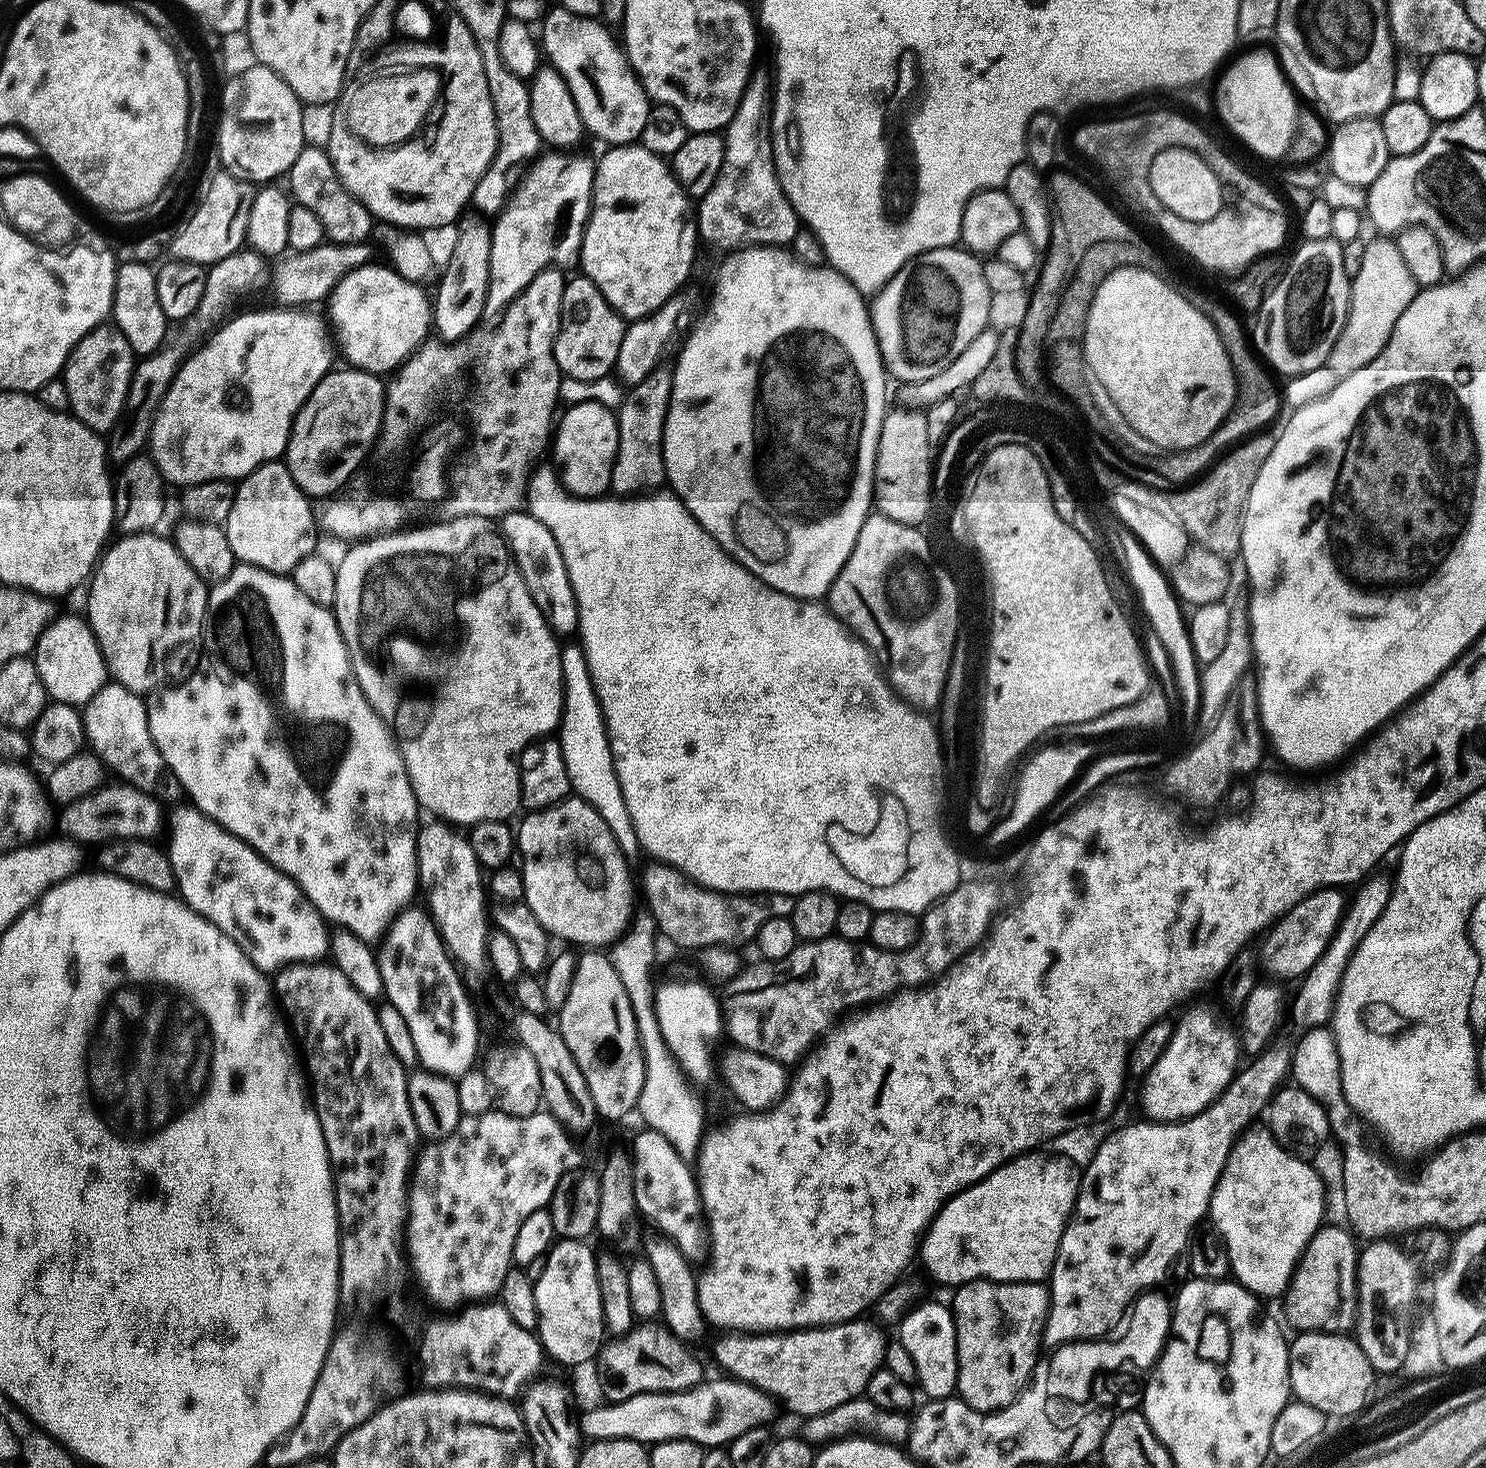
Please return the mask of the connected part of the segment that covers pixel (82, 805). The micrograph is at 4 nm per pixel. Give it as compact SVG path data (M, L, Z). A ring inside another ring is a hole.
M105 783L86 797L63 805L60 812L60 828L65 837L81 846L103 845L105 842L121 840L152 840L155 832L162 828L161 801L151 792L144 792L133 784Z

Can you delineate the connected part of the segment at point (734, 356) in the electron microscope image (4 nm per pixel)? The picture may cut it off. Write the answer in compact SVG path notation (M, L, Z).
M741 248L731 254L723 257L724 265L720 268L720 277L716 280L716 297L712 300L712 313L708 320L700 320L696 324L696 329L688 336L688 341L684 344L684 349L680 352L676 364L672 368L672 393L670 394L670 406L666 414L664 423L664 475L671 491L684 505L685 511L704 528L706 534L718 542L718 546L723 552L728 553L733 560L737 560L741 566L748 572L754 573L761 582L778 590L787 596L794 596L798 600L819 601L827 597L828 587L834 582L834 578L842 570L846 558L850 558L850 550L854 550L854 542L858 542L858 530L862 530L862 522L874 508L874 485L876 482L876 451L878 442L882 434L882 422L886 413L889 411L888 404L888 384L889 377L886 375L884 359L880 356L880 347L876 341L876 335L872 330L872 320L870 317L870 308L866 303L865 297L857 292L839 272L828 266L818 268L807 268L804 264L798 263L791 251L784 248Z

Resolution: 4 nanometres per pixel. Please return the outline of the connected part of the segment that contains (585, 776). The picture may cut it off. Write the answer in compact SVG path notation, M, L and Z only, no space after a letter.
M576 642L568 645L565 643L560 650L560 661L564 675L564 713L560 716L558 739L560 753L566 762L566 772L570 774L572 792L594 810L598 810L602 822L610 826L610 834L614 834L625 859L635 861L636 852L641 851L638 834L634 830L630 810L626 810L626 798L614 770L608 727L604 724L604 715L592 685L583 647Z

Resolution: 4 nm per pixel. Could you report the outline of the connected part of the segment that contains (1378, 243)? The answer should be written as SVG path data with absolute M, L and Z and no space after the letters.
M1369 239L1365 243L1362 270L1358 270L1358 274L1350 280L1352 298L1348 306L1348 320L1328 355L1326 367L1338 378L1354 374L1354 370L1362 370L1362 366L1378 358L1398 318L1402 318L1406 306L1410 306L1418 291L1406 262L1402 262L1402 254L1398 254L1395 239L1376 239L1380 240Z

